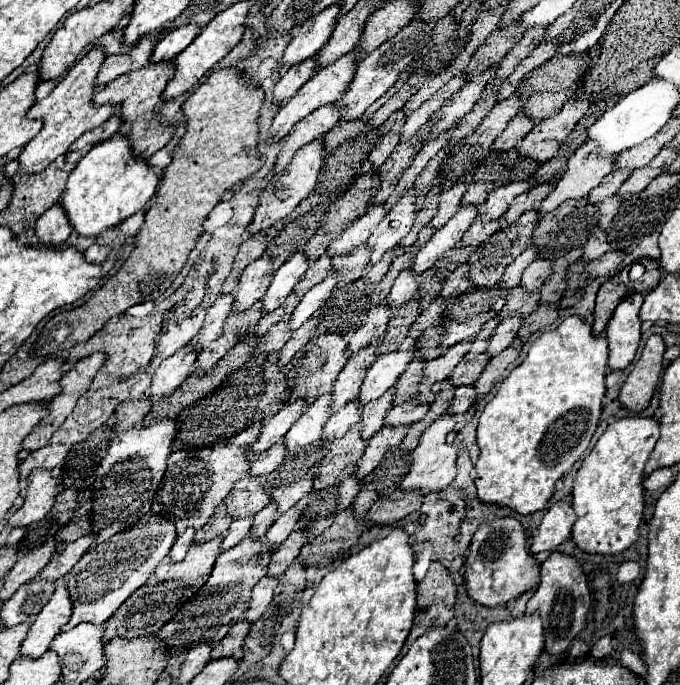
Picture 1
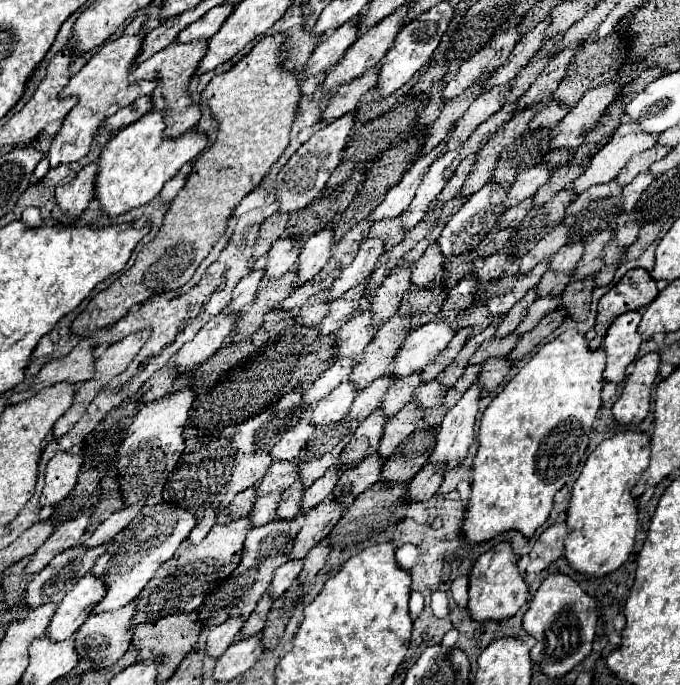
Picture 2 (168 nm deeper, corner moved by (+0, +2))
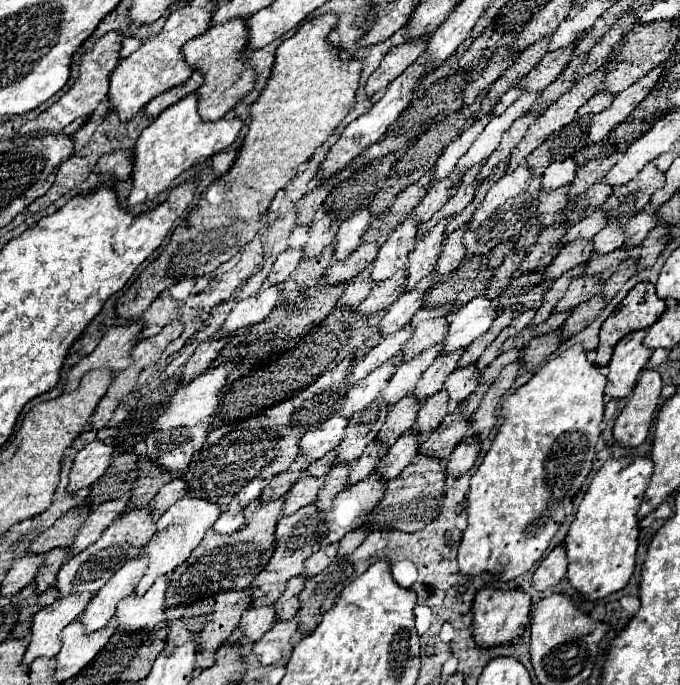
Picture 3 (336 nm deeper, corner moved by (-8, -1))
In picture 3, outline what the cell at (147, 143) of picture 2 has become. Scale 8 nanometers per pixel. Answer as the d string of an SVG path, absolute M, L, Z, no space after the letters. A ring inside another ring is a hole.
M187 94L177 104L163 110L137 138L133 146L133 188L125 198L125 206L131 208L135 204L153 202L161 192L165 192L171 182L195 166L201 158L209 158L223 148L231 146L239 136L241 120L237 118L221 118L217 122L201 122L197 114L197 96Z

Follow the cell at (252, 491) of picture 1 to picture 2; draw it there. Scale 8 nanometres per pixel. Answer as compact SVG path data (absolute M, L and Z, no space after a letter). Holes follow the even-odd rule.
M275 461L267 475L259 481L259 495L271 493L271 491L279 491L279 489L287 489L291 487L295 481L299 479L299 465L297 461Z

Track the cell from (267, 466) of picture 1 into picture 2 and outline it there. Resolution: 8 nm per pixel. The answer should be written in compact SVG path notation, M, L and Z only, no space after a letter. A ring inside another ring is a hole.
M301 421L299 425L291 427L281 437L281 441L271 449L271 457L273 459L295 459L313 433L315 433L315 425L311 421Z

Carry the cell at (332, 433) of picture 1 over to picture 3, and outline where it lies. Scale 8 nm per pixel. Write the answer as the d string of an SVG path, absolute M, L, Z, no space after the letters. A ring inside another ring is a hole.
M441 344L433 346L427 352L421 352L413 360L399 366L397 372L391 376L391 380L387 382L387 386L381 390L381 398L387 404L395 404L401 398L405 398L415 388L415 384L419 382L421 374L427 370L427 366L433 364L433 360L439 356L439 352L441 352Z

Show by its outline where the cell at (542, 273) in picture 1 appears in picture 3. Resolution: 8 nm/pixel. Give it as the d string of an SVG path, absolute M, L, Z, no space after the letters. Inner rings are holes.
M605 226L605 228L603 228L599 234L595 234L593 240L591 240L593 254L597 254L597 256L603 256L603 254L609 254L609 252L617 250L621 244L623 244L623 228L621 228L621 226L617 226L617 228Z

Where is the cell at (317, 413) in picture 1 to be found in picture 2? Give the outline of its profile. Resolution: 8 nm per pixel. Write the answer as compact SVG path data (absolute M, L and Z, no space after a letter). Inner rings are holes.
M349 381L341 383L337 389L333 389L325 399L321 399L317 403L317 407L313 409L313 423L317 427L323 425L331 425L331 423L339 423L351 409L351 403L357 395L357 387L351 385Z

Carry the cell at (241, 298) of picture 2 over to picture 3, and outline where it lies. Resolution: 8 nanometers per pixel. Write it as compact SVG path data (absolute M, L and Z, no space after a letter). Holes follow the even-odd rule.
M301 248L295 250L285 250L283 254L279 254L279 258L275 260L269 276L267 276L267 284L269 286L277 286L281 282L285 282L289 278L289 274L295 270L295 266L301 260Z

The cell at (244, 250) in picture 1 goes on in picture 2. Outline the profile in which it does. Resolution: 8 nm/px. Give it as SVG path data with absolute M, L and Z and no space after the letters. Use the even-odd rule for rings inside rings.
M277 211L277 213L273 213L273 215L261 225L261 231L259 231L259 239L257 239L257 245L255 245L253 259L259 259L261 255L265 255L265 253L271 249L273 241L279 239L279 235L283 233L287 221L289 221L289 213Z

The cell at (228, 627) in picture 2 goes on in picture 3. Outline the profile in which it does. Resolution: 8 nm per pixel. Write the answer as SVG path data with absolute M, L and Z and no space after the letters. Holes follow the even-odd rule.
M269 606L269 608L249 608L241 616L239 630L243 632L243 636L247 640L257 642L273 624L275 624L275 610L273 610L273 606Z

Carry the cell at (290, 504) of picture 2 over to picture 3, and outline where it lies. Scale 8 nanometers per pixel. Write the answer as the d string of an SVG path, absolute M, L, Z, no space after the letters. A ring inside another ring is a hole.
M343 464L343 466L333 466L325 478L323 478L323 486L319 488L319 494L315 498L315 506L319 512L327 512L329 510L329 504L333 500L333 496L341 490L345 490L345 476L349 474L349 466Z

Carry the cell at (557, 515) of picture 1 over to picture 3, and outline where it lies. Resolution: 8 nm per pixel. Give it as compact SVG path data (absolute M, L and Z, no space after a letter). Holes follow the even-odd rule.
M557 544L535 570L533 586L535 586L535 590L543 592L543 590L555 586L565 574L567 574L567 552L565 552L563 544Z

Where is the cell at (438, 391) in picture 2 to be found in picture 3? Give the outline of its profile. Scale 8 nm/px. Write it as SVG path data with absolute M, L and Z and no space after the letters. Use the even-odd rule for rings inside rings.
M475 364L467 366L467 368L457 368L447 380L443 390L449 394L449 398L453 402L463 402L479 384L479 372L475 370Z

